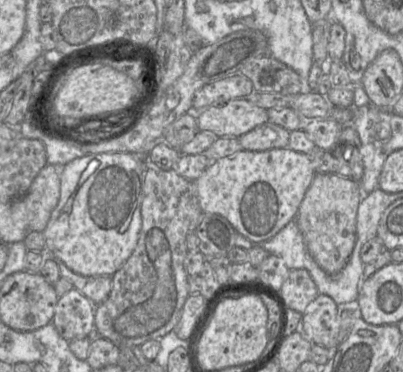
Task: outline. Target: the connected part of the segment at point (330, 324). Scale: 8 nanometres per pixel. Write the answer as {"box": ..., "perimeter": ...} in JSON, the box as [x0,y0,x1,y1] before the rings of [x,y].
{"box":[299,294,340,348],"perimeter":[[[319,294],[302,314],[299,331],[314,345],[336,348],[340,332],[336,302],[327,295]]]}

